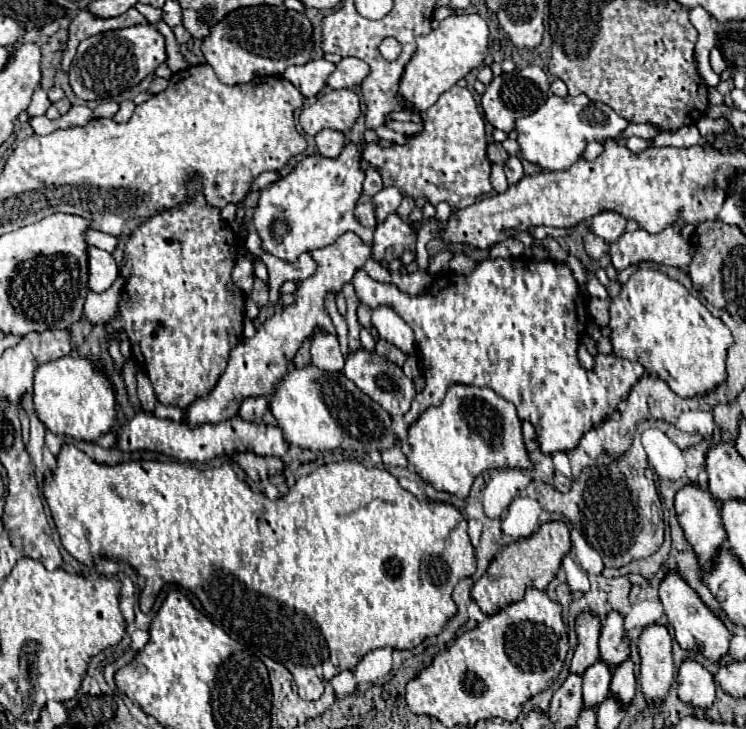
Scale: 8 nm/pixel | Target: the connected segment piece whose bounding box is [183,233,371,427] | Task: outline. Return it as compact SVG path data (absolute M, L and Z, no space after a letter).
M343 233L335 243L315 249L309 253L315 263L317 271L309 277L299 281L299 287L295 291L295 303L289 307L283 307L281 313L271 315L255 333L253 339L243 339L229 357L229 365L221 379L217 381L215 389L207 397L195 399L185 409L183 423L189 427L199 427L205 423L217 425L237 415L239 405L243 399L259 397L259 395L271 395L275 389L275 383L287 373L287 365L295 357L297 349L303 345L307 337L313 335L315 327L323 327L329 333L335 333L333 321L325 309L325 295L327 293L341 293L343 285L353 281L353 275L365 265L367 259L371 259L371 245L365 245L355 233Z

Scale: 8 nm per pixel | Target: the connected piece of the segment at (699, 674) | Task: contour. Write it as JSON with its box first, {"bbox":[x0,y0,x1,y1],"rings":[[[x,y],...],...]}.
{"bbox":[677,659,715,707],"rings":[[[685,659],[679,667],[677,675],[677,691],[679,699],[683,703],[695,705],[695,707],[711,707],[715,701],[715,677],[695,659]]]}

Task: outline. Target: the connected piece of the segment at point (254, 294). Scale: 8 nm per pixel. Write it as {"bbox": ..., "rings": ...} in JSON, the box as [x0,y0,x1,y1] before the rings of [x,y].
{"bbox":[249,277,269,307],"rings":[[[255,277],[255,287],[253,287],[253,291],[251,291],[249,297],[257,303],[257,307],[267,305],[267,301],[269,301],[269,287],[267,287],[267,283]]]}

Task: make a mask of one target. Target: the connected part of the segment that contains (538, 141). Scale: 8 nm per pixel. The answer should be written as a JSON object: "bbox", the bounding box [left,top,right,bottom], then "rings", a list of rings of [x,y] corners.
{"bbox":[515,95,629,171],"rings":[[[551,95],[535,113],[517,119],[515,131],[523,159],[547,171],[563,171],[583,155],[589,141],[597,139],[603,143],[609,137],[619,137],[619,133],[623,133],[627,125],[629,123],[619,117],[609,105],[591,101],[587,95],[565,99]]]}

